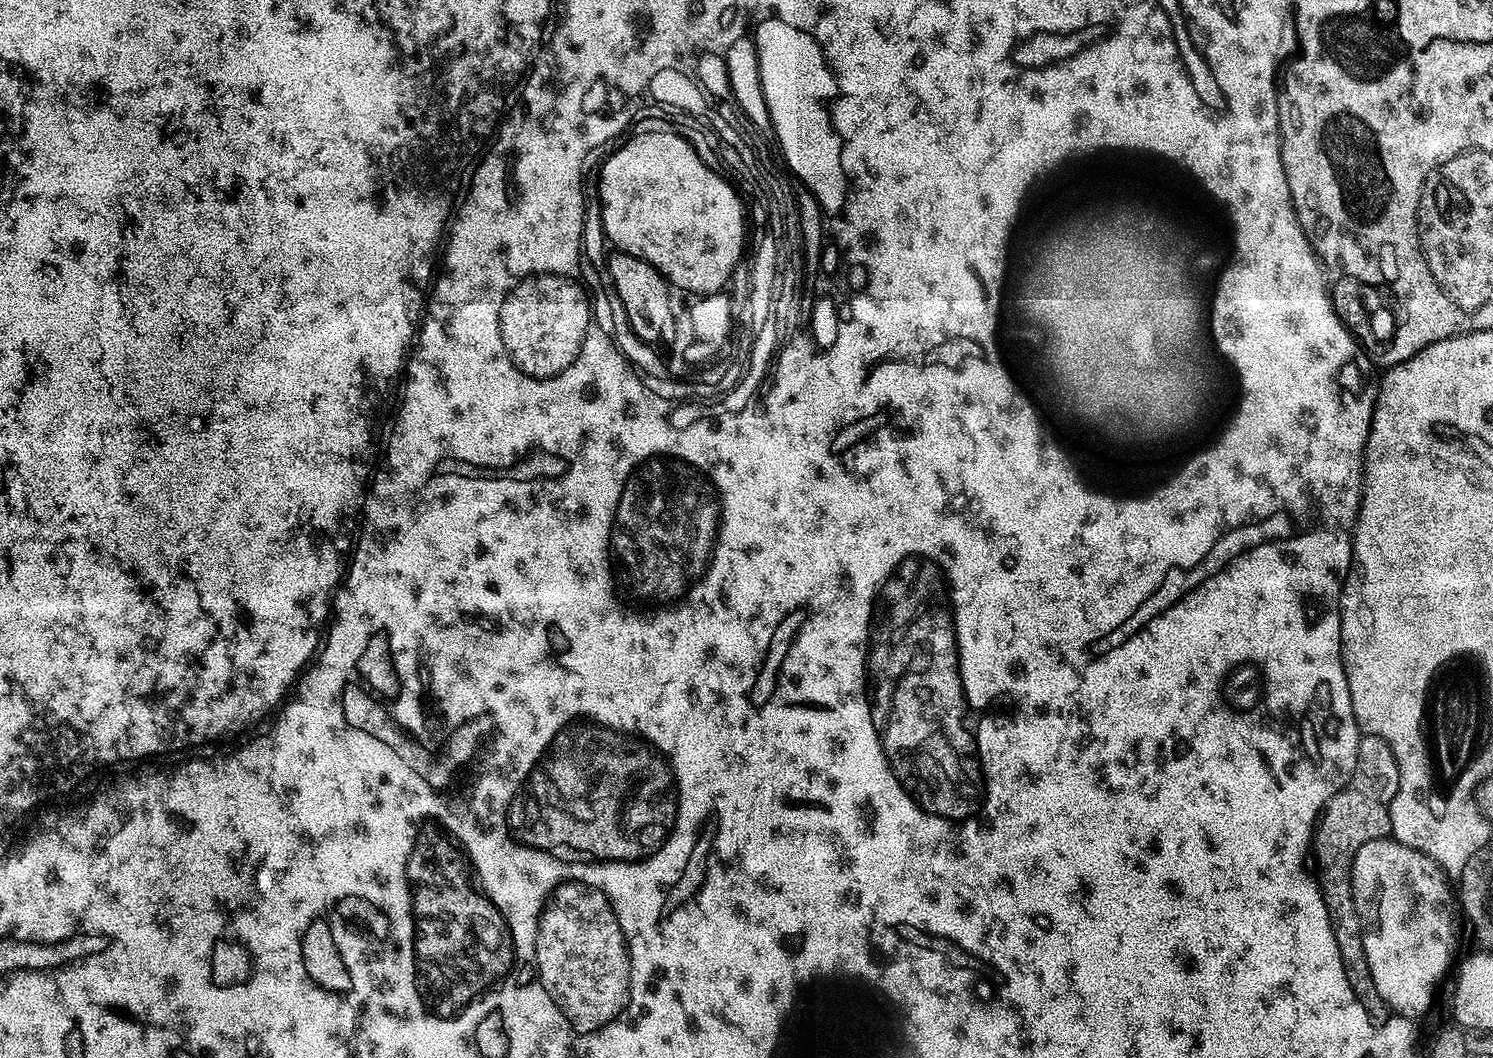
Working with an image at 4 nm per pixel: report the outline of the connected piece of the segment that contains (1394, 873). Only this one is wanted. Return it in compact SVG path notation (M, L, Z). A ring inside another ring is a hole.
M1374 838L1354 854L1354 866L1352 867L1352 897L1356 903L1356 909L1360 915L1360 926L1364 930L1364 957L1370 966L1370 978L1374 978L1374 986L1378 994L1383 998L1384 1003L1388 1005L1397 1017L1412 1018L1408 1016L1420 1016L1432 1004L1432 999L1436 996L1436 983L1448 972L1448 967L1452 964L1452 951L1456 948L1456 924L1452 921L1452 904L1454 908L1454 888L1450 885L1449 877L1444 871L1424 853L1416 849L1410 849L1402 845L1393 838Z

